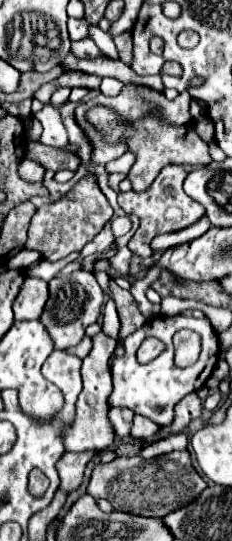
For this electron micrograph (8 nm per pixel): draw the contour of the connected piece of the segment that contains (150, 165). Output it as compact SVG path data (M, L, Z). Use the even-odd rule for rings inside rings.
M94 106L86 112L88 122L102 134L106 144L118 144L124 142L128 146L128 150L136 156L134 166L128 172L128 180L132 182L134 190L146 190L150 186L150 182L158 176L158 172L166 166L166 164L192 164L192 166L206 166L212 162L210 152L208 152L208 144L198 136L198 132L192 128L194 122L182 124L182 126L174 126L168 122L162 122L158 118L160 114L156 110L152 110L148 116L138 118L134 122L126 122L120 118L120 114L114 108L108 106Z

